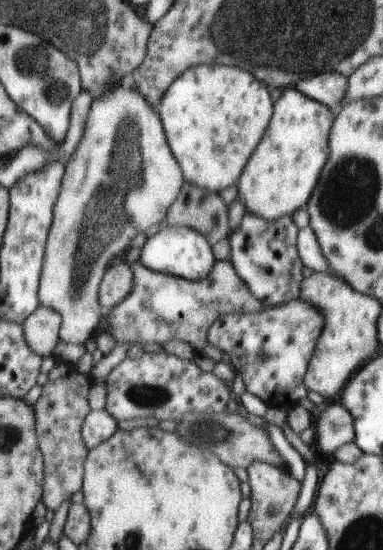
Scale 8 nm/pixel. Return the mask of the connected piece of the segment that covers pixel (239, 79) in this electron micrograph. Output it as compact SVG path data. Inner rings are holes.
M198 64L183 72L156 104L170 150L176 157L183 179L195 187L220 193L224 188L238 181L250 155L260 144L273 115L273 102L262 82L250 72L224 64Z

